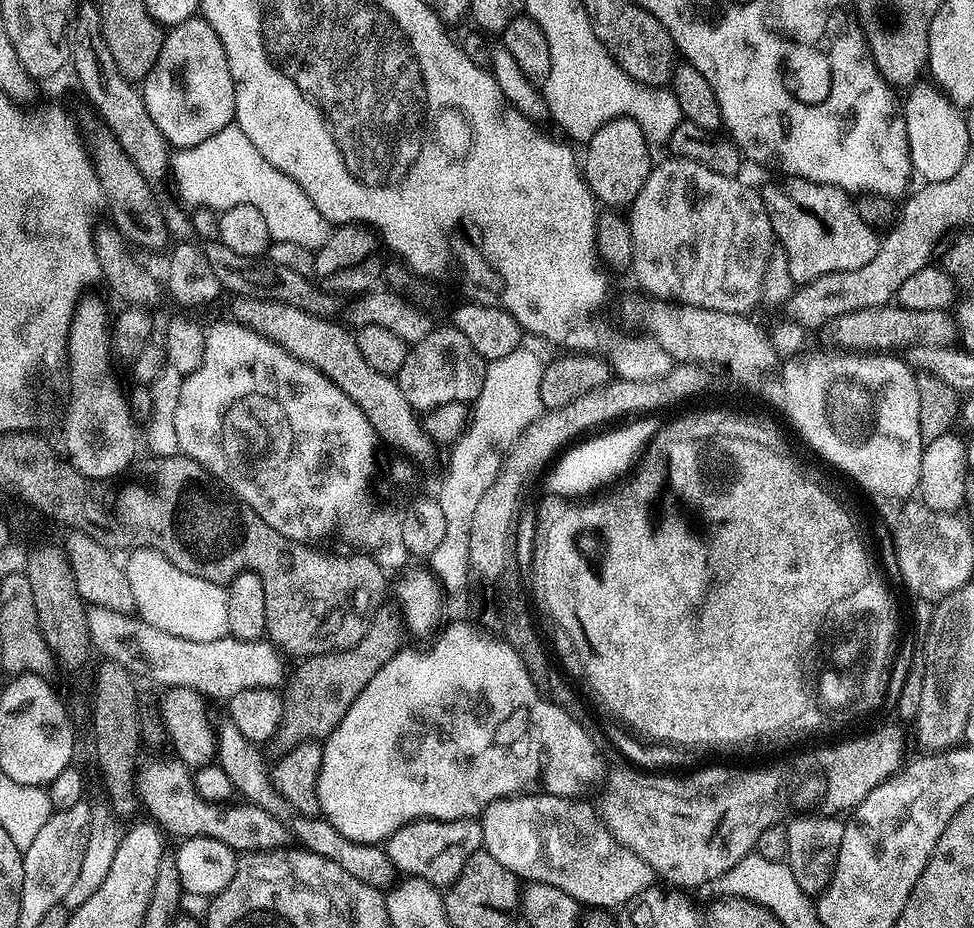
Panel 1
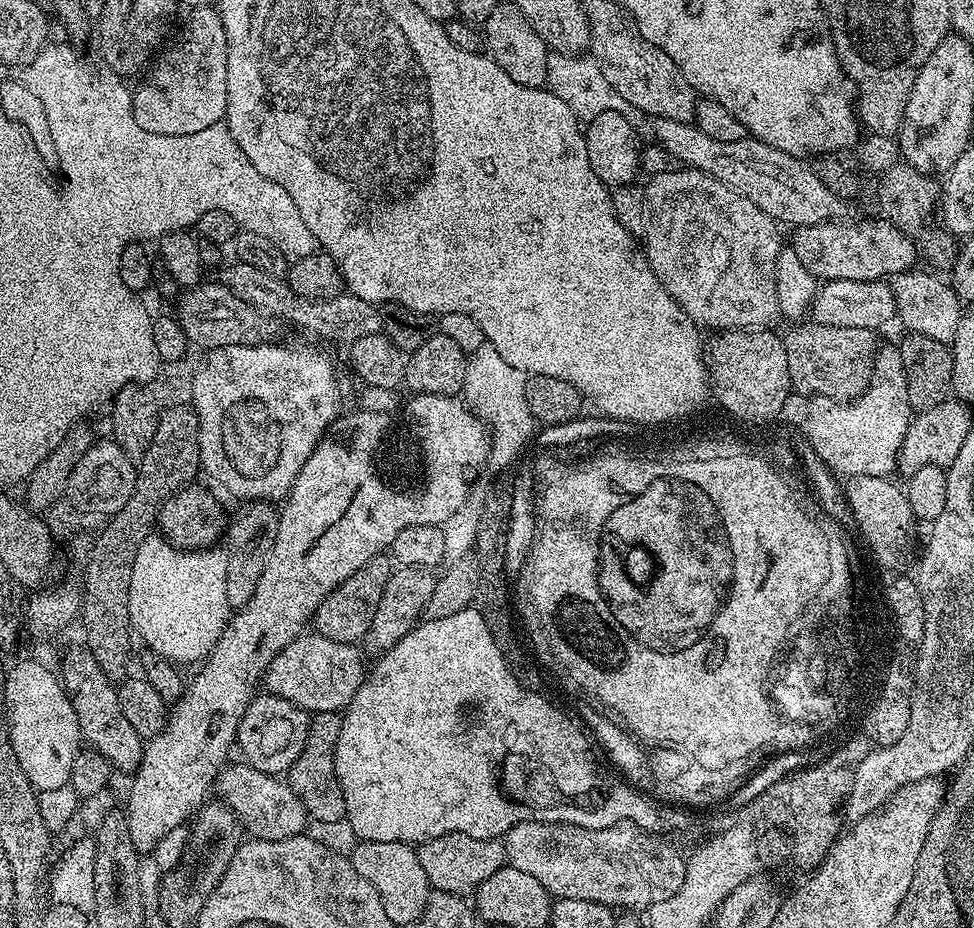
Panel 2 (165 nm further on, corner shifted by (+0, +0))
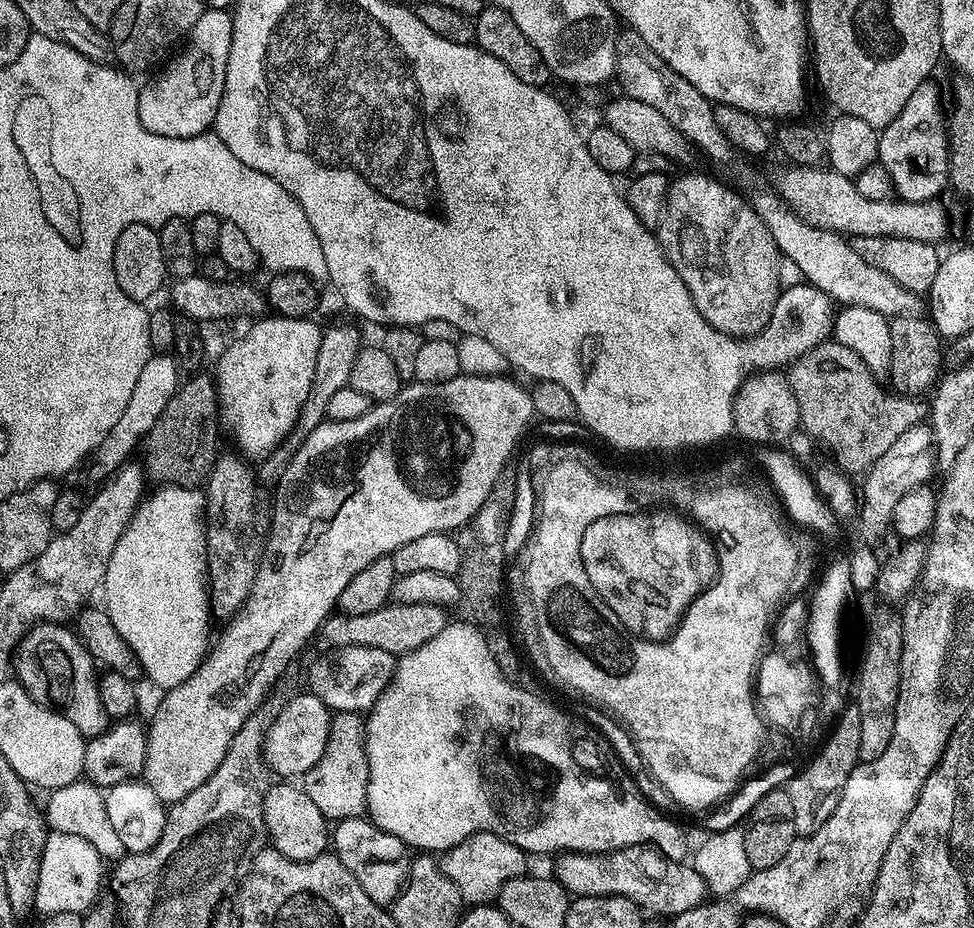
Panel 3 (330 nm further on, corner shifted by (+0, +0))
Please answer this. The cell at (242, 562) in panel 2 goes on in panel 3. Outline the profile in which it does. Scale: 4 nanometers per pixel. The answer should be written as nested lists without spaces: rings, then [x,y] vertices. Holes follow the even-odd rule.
[[[336,324],[329,329],[326,328],[320,337],[318,357],[314,368],[314,381],[310,386],[310,393],[307,394],[306,401],[298,412],[297,421],[287,432],[286,438],[279,443],[272,452],[267,453],[260,462],[260,468],[257,467],[257,479],[267,485],[275,485],[286,472],[286,466],[293,461],[299,447],[306,442],[310,434],[322,424],[327,417],[327,412],[331,397],[340,389],[348,387],[350,374],[354,368],[357,354],[360,353],[362,341],[356,327],[350,324]]]

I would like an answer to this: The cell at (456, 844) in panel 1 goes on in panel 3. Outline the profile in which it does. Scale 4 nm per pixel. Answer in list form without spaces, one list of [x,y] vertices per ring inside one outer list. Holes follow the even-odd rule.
[[[476,832],[439,857],[440,869],[454,886],[458,886],[461,901],[468,906],[491,905],[506,882],[529,871],[528,860],[526,853],[514,846],[514,842],[506,842],[506,838],[498,838],[498,834],[489,832]]]

